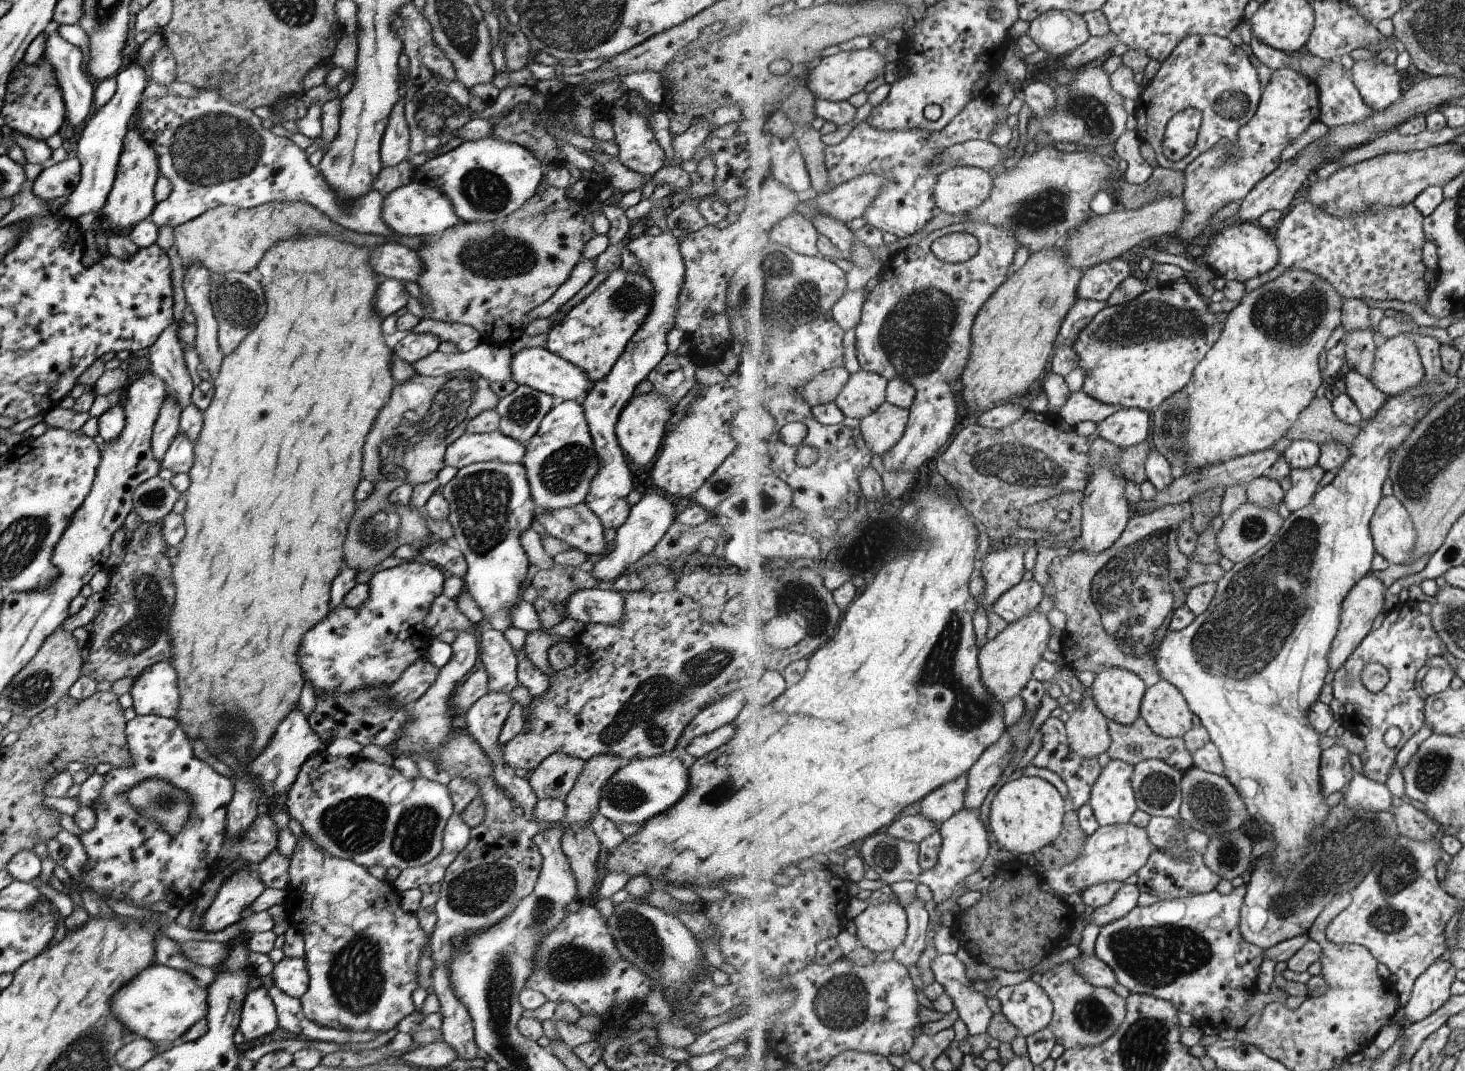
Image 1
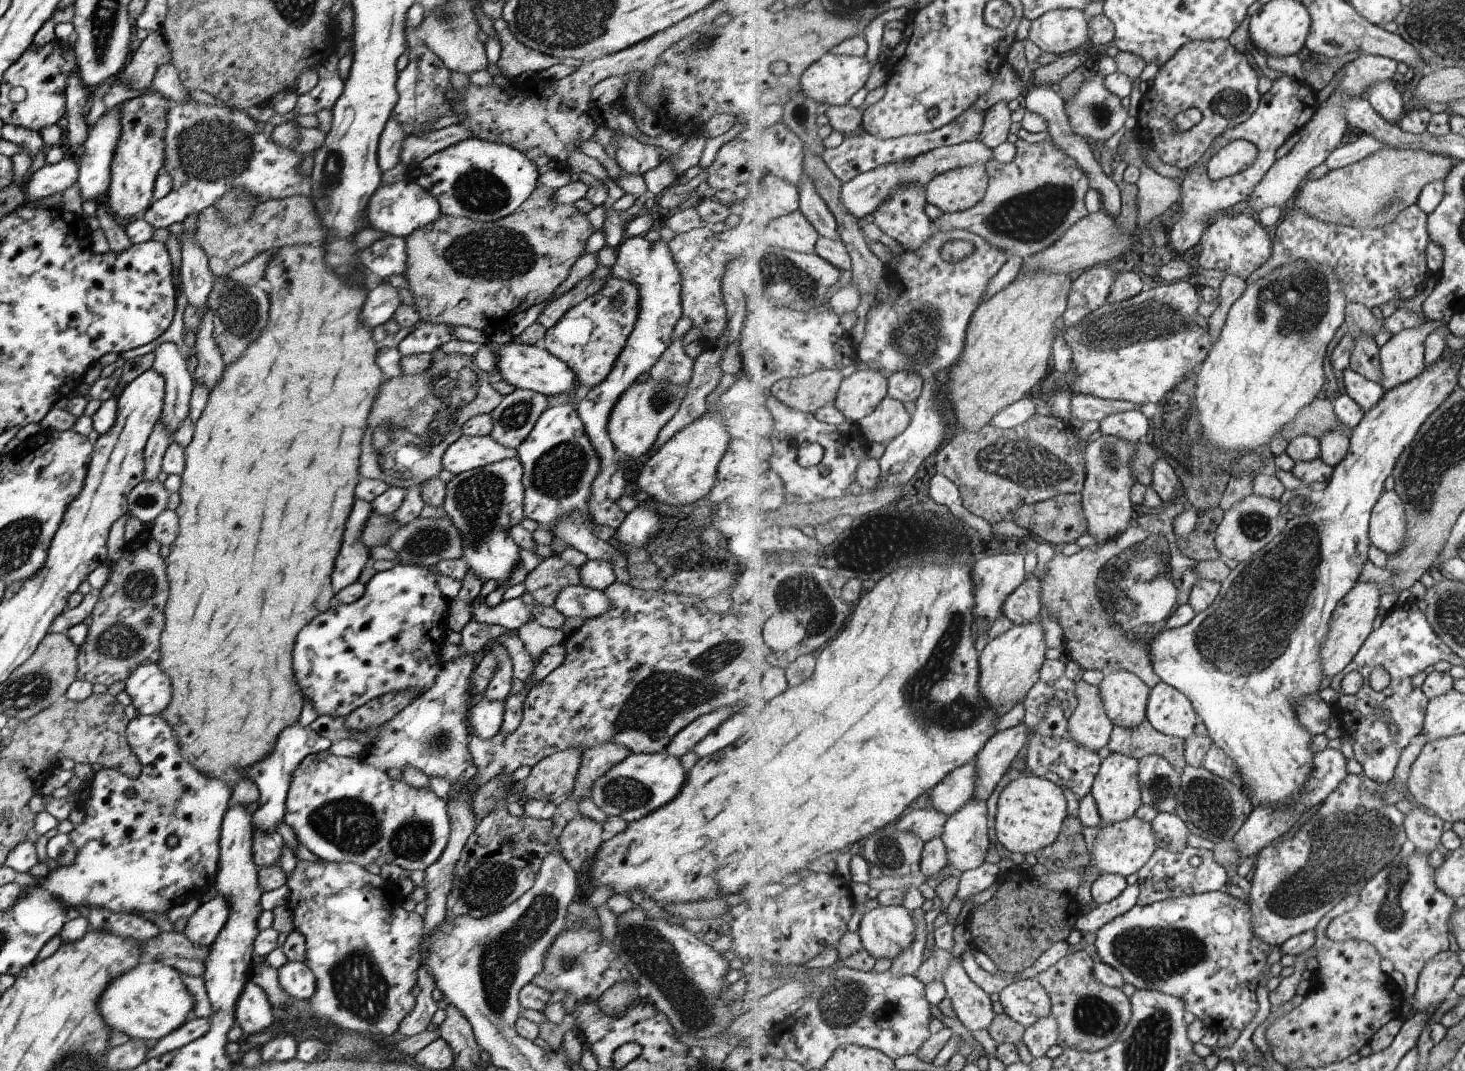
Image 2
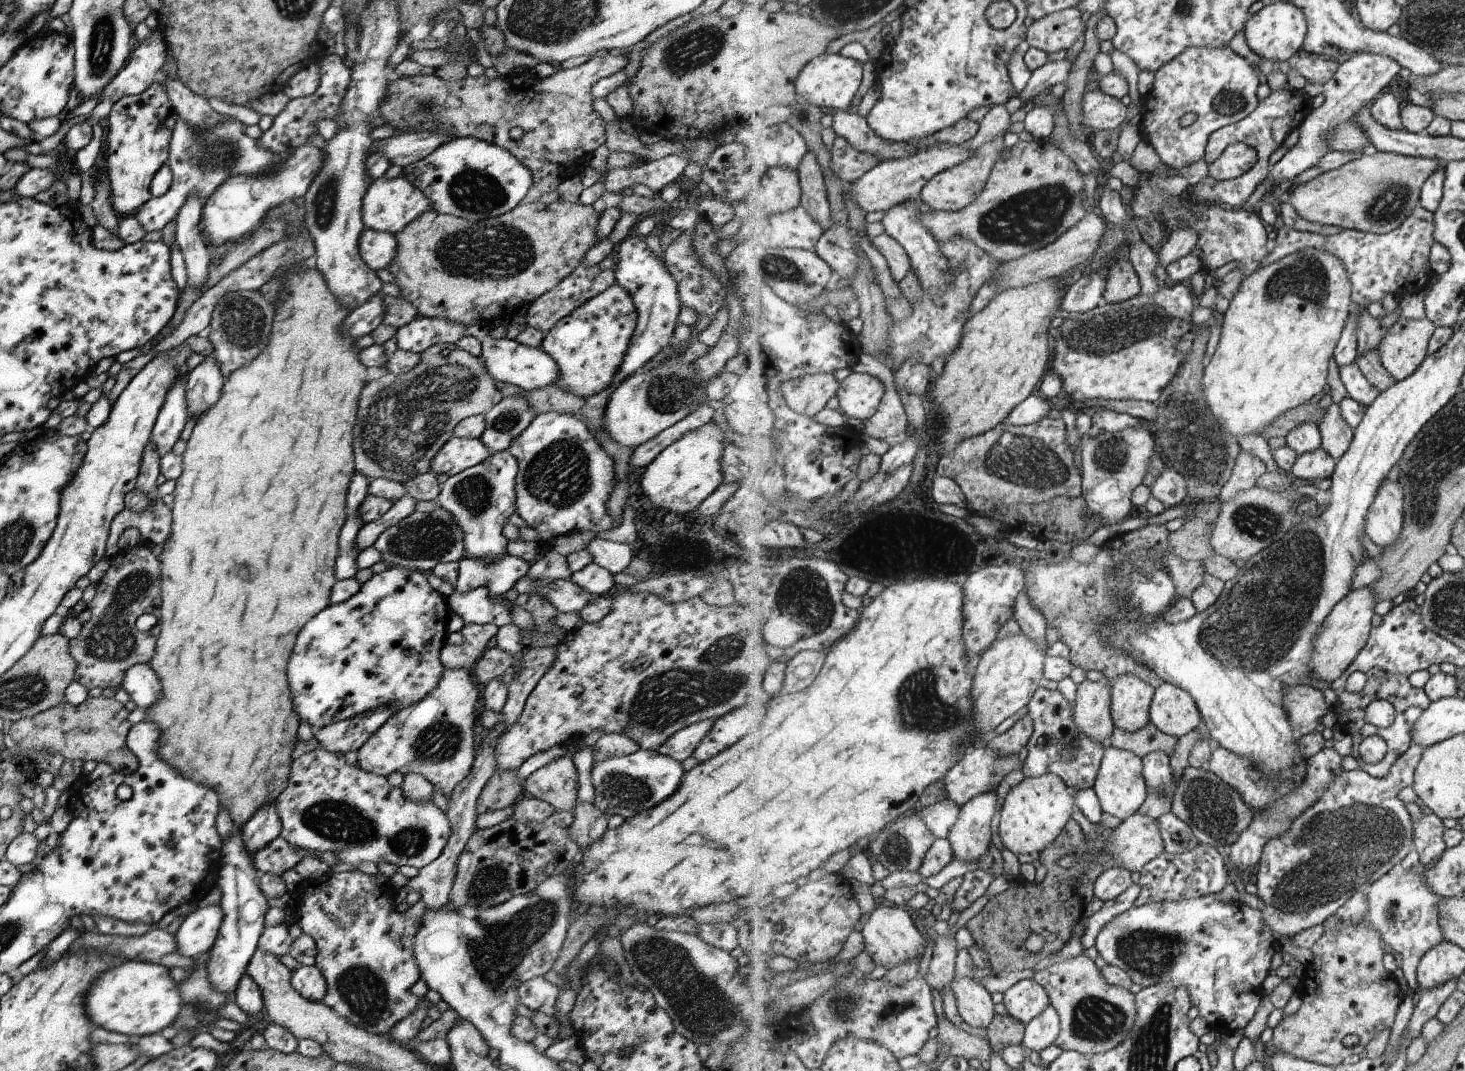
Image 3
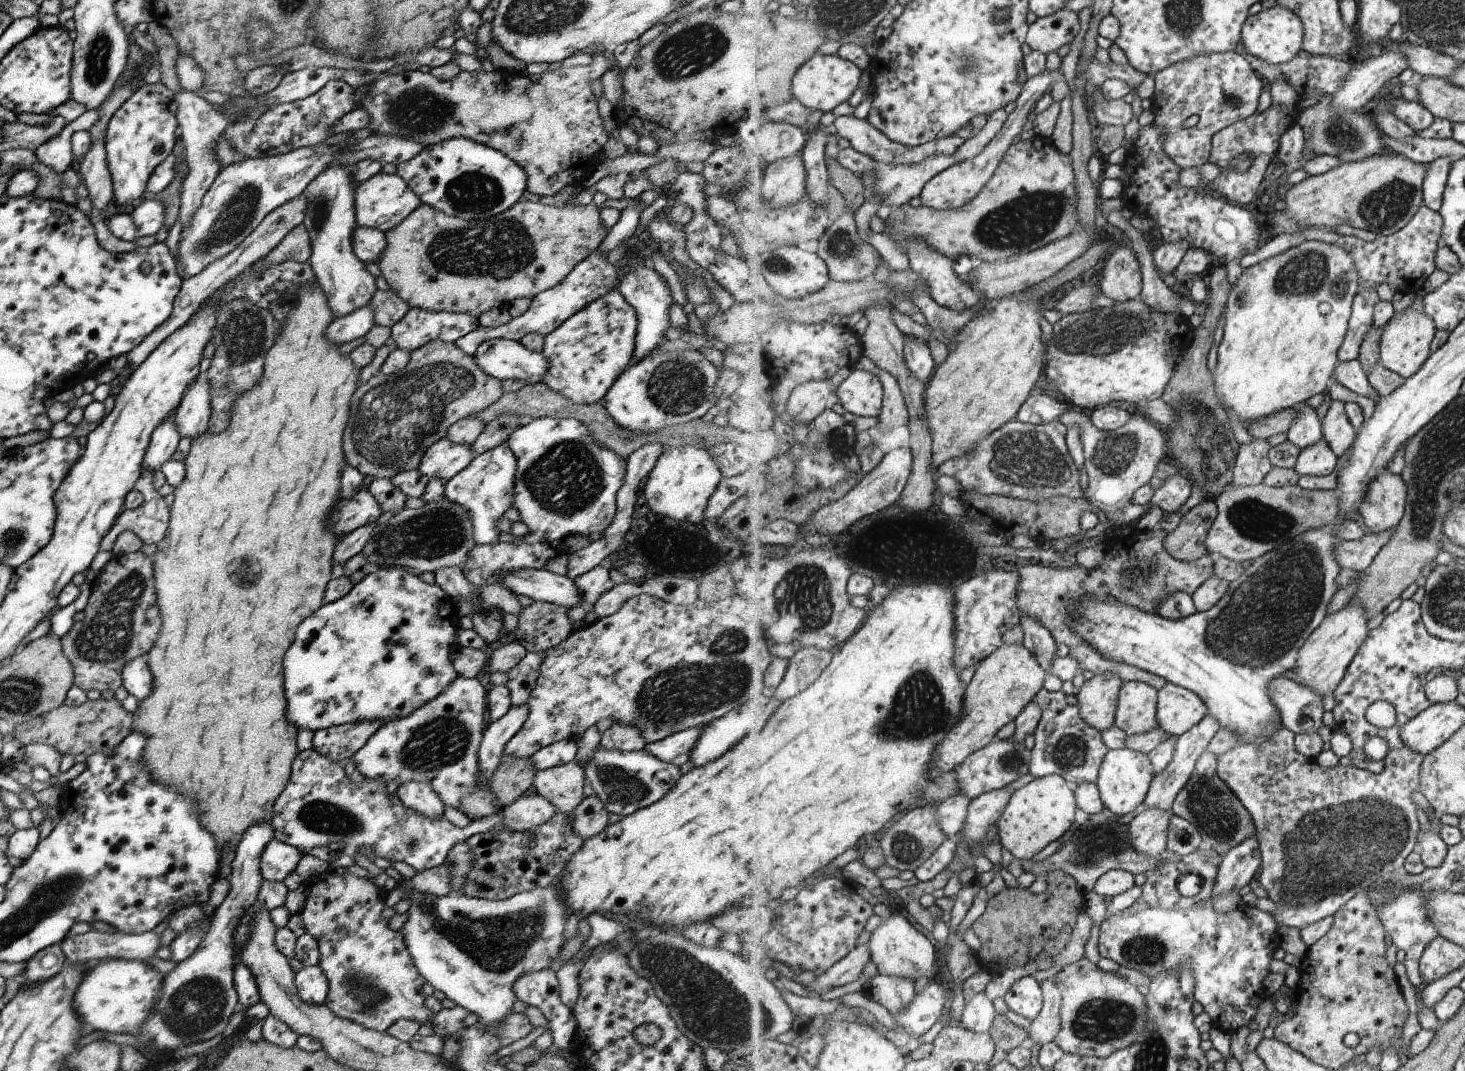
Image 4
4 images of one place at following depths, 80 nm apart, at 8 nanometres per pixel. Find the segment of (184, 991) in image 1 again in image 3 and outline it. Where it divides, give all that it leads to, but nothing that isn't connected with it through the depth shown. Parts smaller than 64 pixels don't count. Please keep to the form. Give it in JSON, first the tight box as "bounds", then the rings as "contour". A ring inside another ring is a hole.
{"bounds":[83,961,180,1038],"contour":[[[119,961],[103,971],[84,993],[83,1011],[94,1028],[121,1033],[131,1038],[164,1033],[180,1010],[176,983],[162,965],[142,961]]]}

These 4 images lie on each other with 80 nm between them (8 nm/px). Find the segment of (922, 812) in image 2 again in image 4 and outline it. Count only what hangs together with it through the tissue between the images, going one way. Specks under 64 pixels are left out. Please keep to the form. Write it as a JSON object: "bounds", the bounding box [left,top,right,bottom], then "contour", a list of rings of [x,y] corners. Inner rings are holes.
{"bounds":[935,795,971,839],"contour":[[[956,795],[935,805],[935,820],[948,839],[955,839],[963,828],[971,802],[967,796]]]}

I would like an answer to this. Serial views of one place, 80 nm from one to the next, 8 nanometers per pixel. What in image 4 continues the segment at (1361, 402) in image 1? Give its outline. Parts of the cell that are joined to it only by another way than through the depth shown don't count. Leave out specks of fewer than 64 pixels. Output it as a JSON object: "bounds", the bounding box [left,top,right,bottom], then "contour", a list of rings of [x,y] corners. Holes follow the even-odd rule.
{"bounds":[1335,359,1380,401],"contour":[[[1358,359],[1339,362],[1336,367],[1335,377],[1340,384],[1349,388],[1355,394],[1365,396],[1373,401],[1380,396],[1379,392],[1371,385],[1368,373]]]}

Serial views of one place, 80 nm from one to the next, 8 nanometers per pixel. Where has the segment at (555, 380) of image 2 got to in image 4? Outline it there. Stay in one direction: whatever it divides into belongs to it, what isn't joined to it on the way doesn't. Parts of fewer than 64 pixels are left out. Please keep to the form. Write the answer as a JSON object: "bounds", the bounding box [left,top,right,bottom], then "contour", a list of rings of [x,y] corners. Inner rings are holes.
{"bounds":[472,339,547,383],"contour":[[[491,339],[481,342],[472,353],[475,364],[497,381],[524,380],[541,383],[547,372],[547,360],[541,352],[524,348],[511,339]]]}

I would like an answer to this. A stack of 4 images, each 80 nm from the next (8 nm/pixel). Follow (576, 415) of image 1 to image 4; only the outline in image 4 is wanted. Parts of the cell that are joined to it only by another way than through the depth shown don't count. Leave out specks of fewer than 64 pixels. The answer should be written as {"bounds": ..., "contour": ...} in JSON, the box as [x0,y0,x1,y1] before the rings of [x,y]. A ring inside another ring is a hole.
{"bounds":[461,416,626,589],"contour":[[[545,416],[534,419],[529,424],[519,426],[517,429],[511,432],[506,439],[505,444],[507,444],[507,448],[511,450],[511,454],[513,454],[516,461],[516,472],[513,482],[514,500],[512,508],[519,513],[519,521],[527,527],[527,534],[525,534],[523,537],[514,537],[513,542],[489,544],[489,546],[473,546],[473,548],[469,550],[467,562],[461,566],[461,572],[463,572],[465,582],[467,582],[467,584],[473,584],[476,589],[478,589],[479,586],[483,586],[483,584],[503,585],[503,582],[499,580],[499,576],[501,576],[501,574],[505,574],[505,572],[513,572],[514,570],[519,570],[521,568],[525,568],[525,570],[541,569],[541,566],[543,566],[545,562],[558,555],[558,552],[561,551],[560,543],[568,536],[589,536],[594,532],[604,532],[612,522],[616,506],[616,493],[617,490],[619,490],[619,488],[622,486],[623,476],[625,475],[626,460],[623,460],[623,458],[620,458],[617,456],[617,454],[614,454],[613,452],[608,451],[595,443],[591,439],[591,434],[587,431],[587,427],[573,418]]]}

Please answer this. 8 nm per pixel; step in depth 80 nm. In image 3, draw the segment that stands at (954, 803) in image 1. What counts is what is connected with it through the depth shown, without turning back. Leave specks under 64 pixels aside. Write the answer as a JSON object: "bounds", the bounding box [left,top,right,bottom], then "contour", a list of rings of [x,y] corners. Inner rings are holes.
{"bounds":[944,747,1023,807],"contour":[[[979,747],[973,748],[971,752],[967,753],[962,760],[954,766],[954,768],[947,774],[944,779],[946,783],[946,794],[948,795],[945,800],[955,802],[955,805],[963,807],[968,804],[973,798],[978,795],[989,793],[993,791],[996,787],[999,789],[999,784],[1005,780],[1005,776],[1013,770],[1023,770],[1021,762],[1019,762],[1018,754],[1003,755],[1000,757],[997,751],[993,751],[990,747]]]}

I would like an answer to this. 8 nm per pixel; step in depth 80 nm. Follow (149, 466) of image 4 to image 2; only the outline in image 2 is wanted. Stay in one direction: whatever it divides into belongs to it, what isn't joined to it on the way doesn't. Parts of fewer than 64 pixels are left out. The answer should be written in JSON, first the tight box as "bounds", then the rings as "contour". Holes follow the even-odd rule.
{"bounds":[151,343,194,438],"contour":[[[161,343],[153,354],[155,358],[151,368],[157,374],[162,374],[164,380],[164,397],[158,422],[173,438],[173,433],[188,414],[189,396],[194,384],[185,368],[185,360],[175,350],[175,344]]]}

